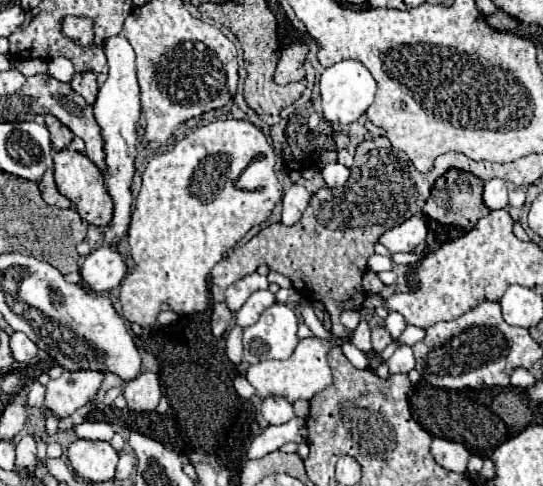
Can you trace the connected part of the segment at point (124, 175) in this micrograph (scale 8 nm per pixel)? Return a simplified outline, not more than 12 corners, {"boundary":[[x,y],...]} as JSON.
{"boundary":[[122,36],[106,40],[108,78],[94,102],[104,186],[108,246],[128,234],[140,86]]}

